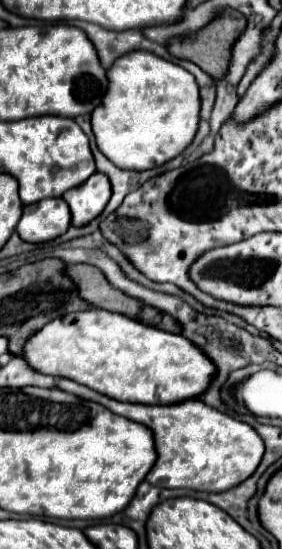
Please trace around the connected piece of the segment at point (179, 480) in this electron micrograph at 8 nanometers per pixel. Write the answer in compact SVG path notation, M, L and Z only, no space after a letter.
M58 377L56 387L78 397L96 401L120 417L146 425L154 435L154 445L158 453L158 461L146 475L146 481L156 487L220 493L248 479L262 461L264 441L260 439L260 435L256 435L256 431L248 423L224 415L218 409L204 405L200 399L188 399L172 405L138 405L110 399L70 379Z

